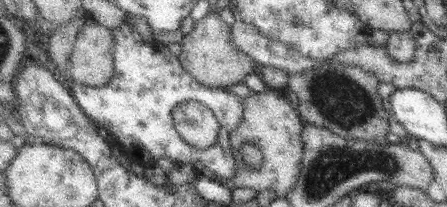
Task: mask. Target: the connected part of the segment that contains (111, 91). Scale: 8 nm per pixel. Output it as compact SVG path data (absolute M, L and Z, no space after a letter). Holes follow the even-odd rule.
M125 23L118 29L113 29L115 35L115 77L110 83L102 87L92 87L74 81L72 84L73 96L80 104L80 107L98 123L102 123L111 135L111 139L117 141L122 152L130 159L140 161L145 165L155 165L158 159L169 158L176 166L183 164L192 164L196 166L198 163L203 164L210 169L218 178L232 179L236 175L236 169L239 164L236 161L231 146L231 131L238 129L239 125L245 118L245 98L233 95L228 90L222 88L208 87L195 78L191 72L184 69L180 62L179 55L174 55L166 45L162 45L152 40L150 43L144 41L144 37L136 31L133 25ZM196 100L205 103L210 111L217 116L218 122L221 124L219 131L219 140L208 147L208 149L198 150L194 146L183 140L183 136L176 129L174 111L179 103Z

